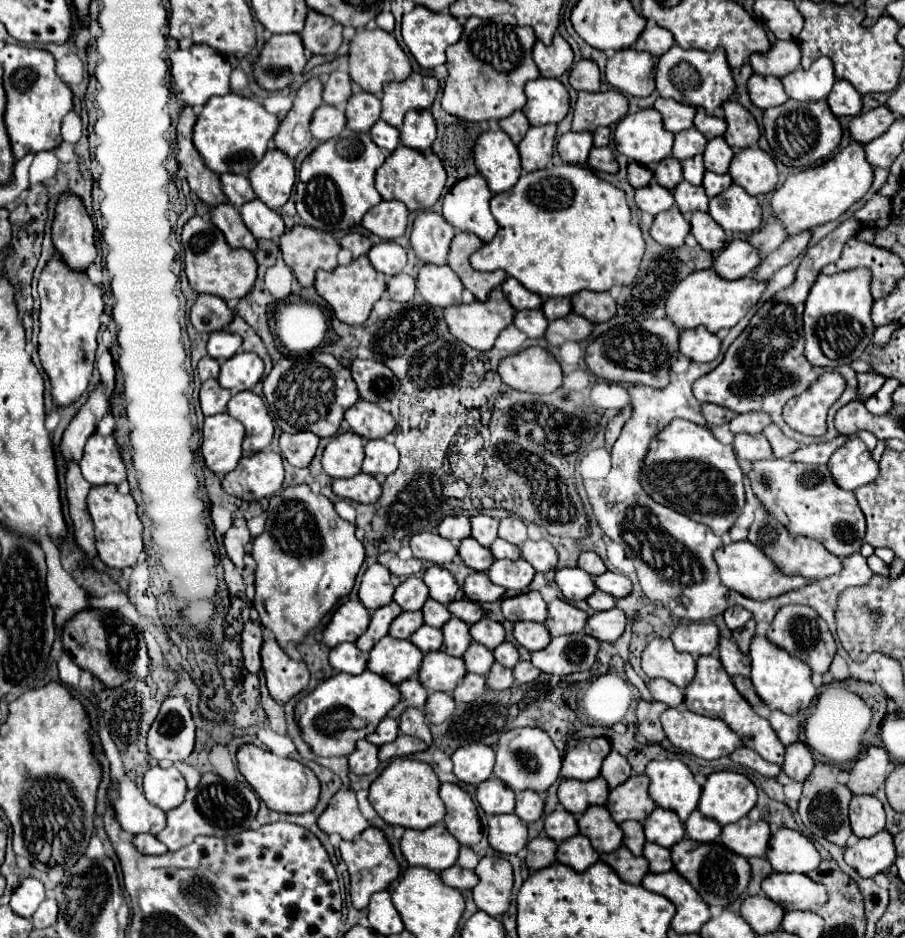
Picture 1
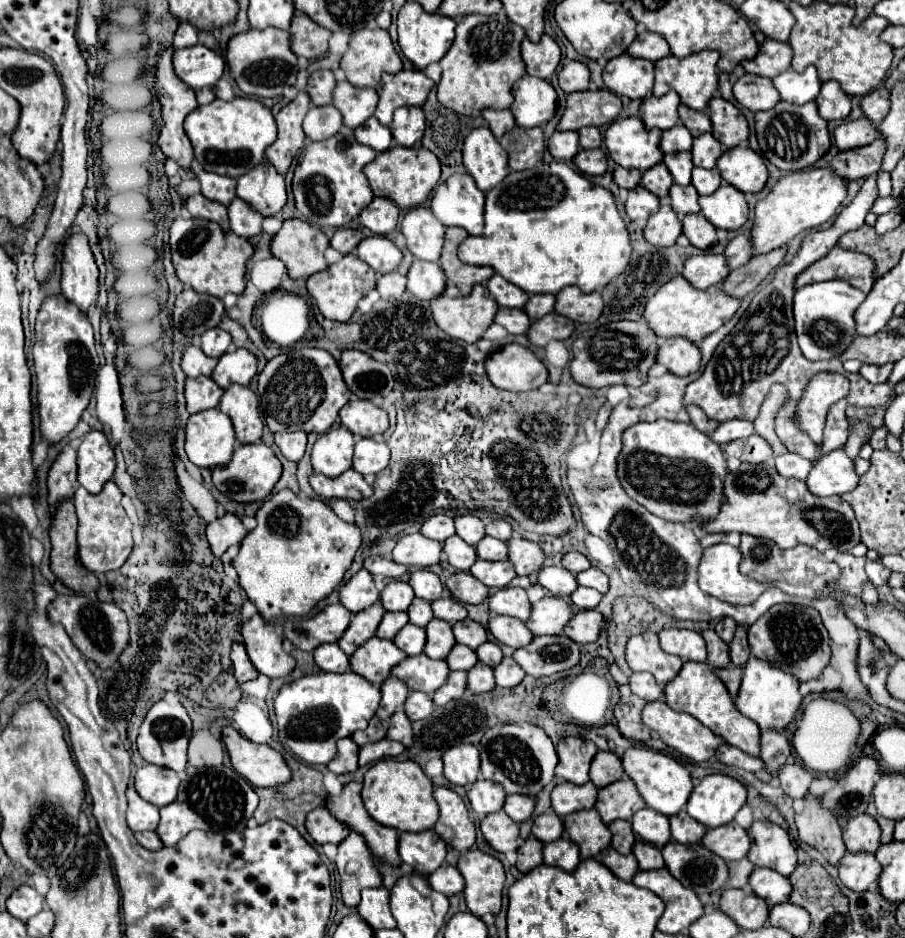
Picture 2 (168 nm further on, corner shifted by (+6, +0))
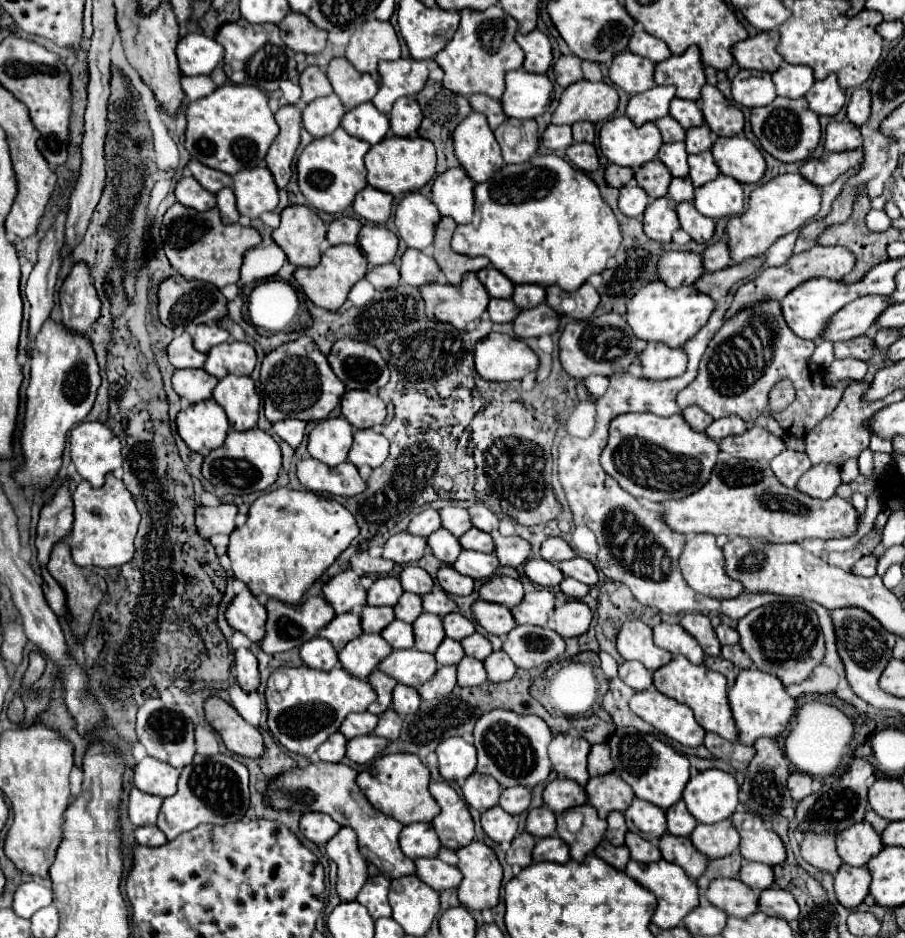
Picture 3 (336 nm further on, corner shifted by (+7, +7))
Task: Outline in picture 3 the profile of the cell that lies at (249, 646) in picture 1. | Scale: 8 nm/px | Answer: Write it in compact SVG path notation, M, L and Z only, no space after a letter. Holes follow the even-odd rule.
M242 647L236 651L236 663L234 663L234 671L236 671L236 681L240 683L244 693L254 693L260 685L260 673L258 673L258 661L256 657L250 653L250 649Z

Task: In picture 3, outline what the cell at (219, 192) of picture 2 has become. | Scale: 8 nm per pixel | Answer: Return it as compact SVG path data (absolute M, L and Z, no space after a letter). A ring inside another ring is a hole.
M190 161L188 163L188 171L210 193L218 193L218 189L232 185L232 177L230 175L226 175L222 171L214 171L214 169L202 165L200 161Z

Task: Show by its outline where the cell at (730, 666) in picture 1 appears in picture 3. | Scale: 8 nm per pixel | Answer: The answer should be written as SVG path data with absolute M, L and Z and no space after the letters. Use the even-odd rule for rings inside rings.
M688 613L680 619L680 625L702 645L706 655L720 655L720 641L710 625L710 619L702 613Z

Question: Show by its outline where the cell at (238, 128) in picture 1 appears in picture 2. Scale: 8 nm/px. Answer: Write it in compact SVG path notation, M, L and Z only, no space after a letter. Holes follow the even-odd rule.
M215 98L211 104L197 106L185 120L185 132L193 144L195 160L203 168L231 178L239 178L243 172L263 162L265 148L277 138L271 110L251 98L233 98L229 102Z

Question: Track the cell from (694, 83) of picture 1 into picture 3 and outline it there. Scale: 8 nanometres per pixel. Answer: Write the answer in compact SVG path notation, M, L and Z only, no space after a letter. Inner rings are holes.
M696 47L686 49L682 55L674 55L656 65L654 71L656 85L674 85L676 97L696 101L700 89L706 83L704 65Z

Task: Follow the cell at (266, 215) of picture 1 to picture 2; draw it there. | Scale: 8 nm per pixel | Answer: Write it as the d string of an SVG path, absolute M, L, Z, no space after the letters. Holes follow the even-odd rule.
M235 198L227 210L229 210L231 230L233 230L237 236L251 238L251 236L257 236L257 234L263 232L263 228L261 228L263 216L261 216L257 210L253 210L247 202Z

